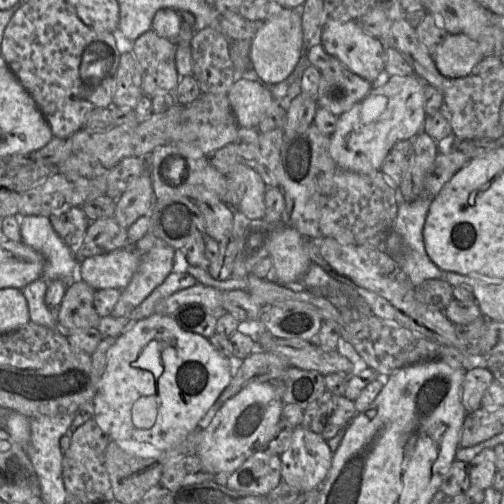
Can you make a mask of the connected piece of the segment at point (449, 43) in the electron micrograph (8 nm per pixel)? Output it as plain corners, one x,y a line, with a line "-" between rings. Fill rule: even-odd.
449,34
436,48
433,60
438,71
448,78
472,74
483,58
479,43
465,34

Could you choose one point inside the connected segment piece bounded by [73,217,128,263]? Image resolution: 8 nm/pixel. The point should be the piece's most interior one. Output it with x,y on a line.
103,235

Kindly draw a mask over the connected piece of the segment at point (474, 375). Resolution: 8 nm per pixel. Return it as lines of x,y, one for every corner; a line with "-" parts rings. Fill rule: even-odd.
473,368
466,371
460,387
460,399
467,414
481,408
483,395
493,381
493,374
487,368

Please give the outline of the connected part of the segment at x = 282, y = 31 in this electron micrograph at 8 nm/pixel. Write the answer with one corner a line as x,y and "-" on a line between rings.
271,3
269,16
263,21
251,40
251,67
259,80
265,85
272,85
286,80
295,69
303,47
303,29
301,14
291,8

